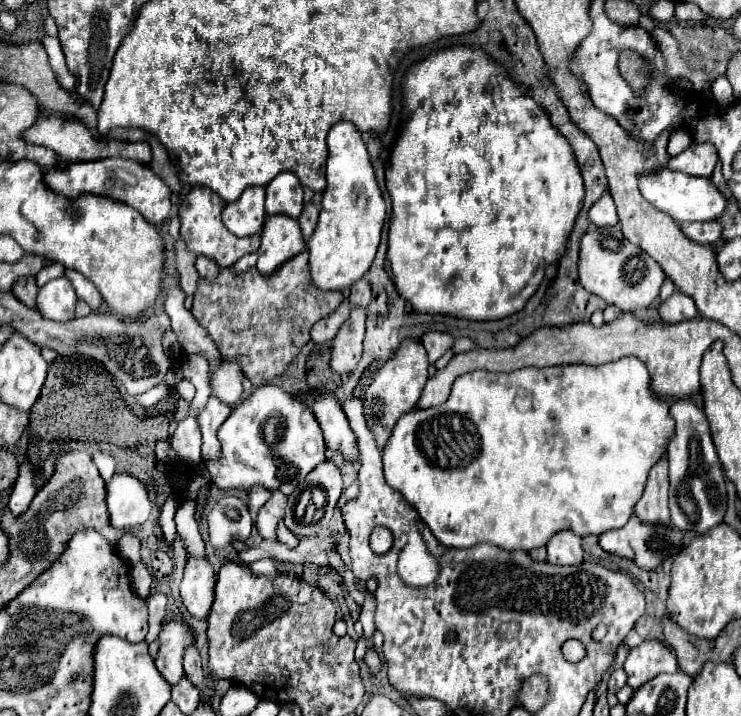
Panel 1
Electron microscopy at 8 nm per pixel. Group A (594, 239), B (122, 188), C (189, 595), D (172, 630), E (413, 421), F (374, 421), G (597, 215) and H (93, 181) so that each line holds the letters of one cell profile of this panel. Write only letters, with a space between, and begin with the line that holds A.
A
B H
C
D
E
F
G

